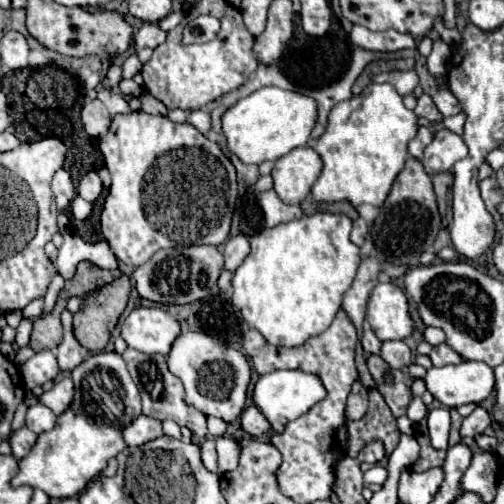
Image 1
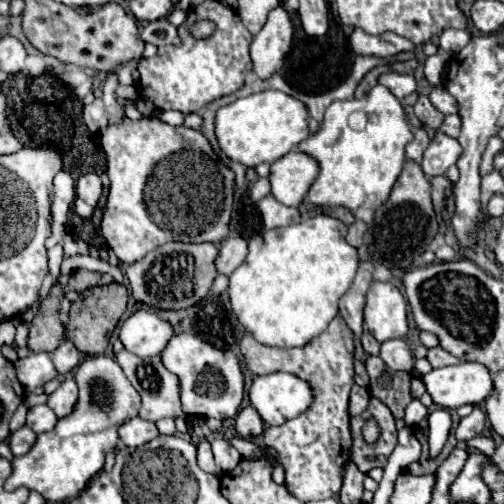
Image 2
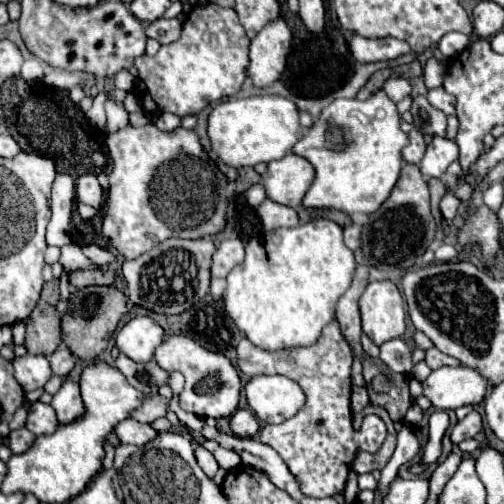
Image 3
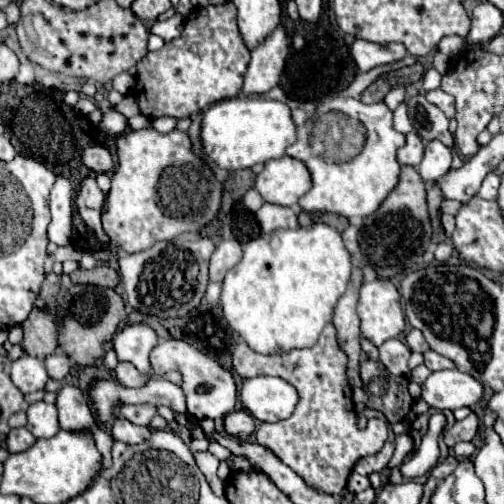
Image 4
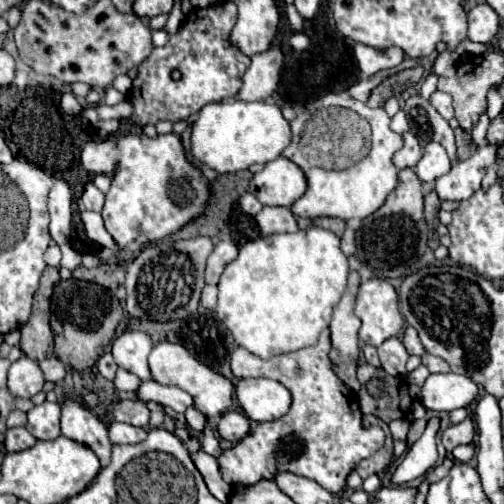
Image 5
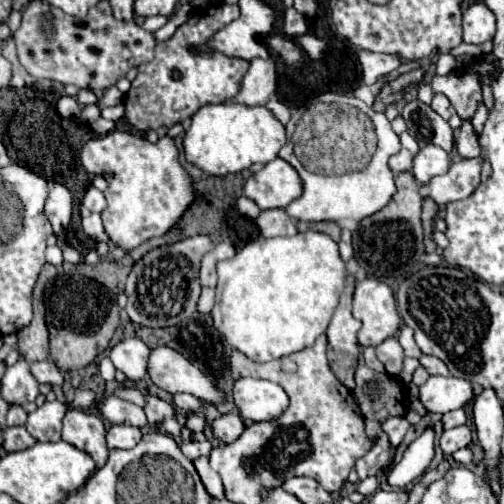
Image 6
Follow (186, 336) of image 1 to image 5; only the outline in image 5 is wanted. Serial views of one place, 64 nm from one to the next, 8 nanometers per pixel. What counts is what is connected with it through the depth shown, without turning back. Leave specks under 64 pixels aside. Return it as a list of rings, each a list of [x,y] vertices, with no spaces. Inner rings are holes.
[[[160,342],[158,346],[154,346],[150,352],[150,372],[158,384],[176,386],[192,394],[194,404],[202,414],[214,416],[214,414],[226,412],[232,404],[232,384],[224,376],[212,372],[208,366],[200,364],[194,356],[190,356],[190,352],[182,344]]]

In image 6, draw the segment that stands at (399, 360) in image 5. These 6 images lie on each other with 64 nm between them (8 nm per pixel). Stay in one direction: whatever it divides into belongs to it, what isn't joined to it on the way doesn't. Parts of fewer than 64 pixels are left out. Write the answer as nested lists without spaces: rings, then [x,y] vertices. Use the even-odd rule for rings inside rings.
[[[388,338],[380,346],[376,346],[376,354],[378,354],[378,360],[386,366],[386,372],[390,376],[396,376],[400,372],[404,352],[402,352],[402,348],[400,348],[396,338]]]

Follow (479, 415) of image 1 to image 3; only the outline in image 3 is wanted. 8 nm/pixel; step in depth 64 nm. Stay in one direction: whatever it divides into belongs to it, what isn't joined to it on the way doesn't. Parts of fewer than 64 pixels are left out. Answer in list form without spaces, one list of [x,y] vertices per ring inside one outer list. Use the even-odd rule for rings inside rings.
[[[472,410],[466,418],[458,420],[458,424],[452,428],[450,440],[452,440],[452,444],[458,444],[458,442],[462,442],[466,438],[474,438],[480,430],[482,430],[482,418],[480,418],[480,414],[476,410]]]

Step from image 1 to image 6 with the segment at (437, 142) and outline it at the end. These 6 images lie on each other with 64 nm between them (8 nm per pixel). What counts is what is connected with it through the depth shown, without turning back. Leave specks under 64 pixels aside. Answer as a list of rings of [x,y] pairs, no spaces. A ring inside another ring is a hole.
[[[426,144],[412,162],[412,174],[420,184],[428,184],[432,176],[448,172],[450,154],[434,144]]]

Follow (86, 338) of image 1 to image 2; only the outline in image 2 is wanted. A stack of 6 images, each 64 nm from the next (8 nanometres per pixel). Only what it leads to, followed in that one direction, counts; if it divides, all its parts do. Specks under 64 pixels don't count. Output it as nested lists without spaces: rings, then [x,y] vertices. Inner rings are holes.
[[[116,282],[108,286],[96,286],[90,290],[84,290],[76,302],[70,306],[70,318],[68,318],[68,328],[66,328],[66,338],[86,356],[96,356],[102,354],[108,346],[110,334],[116,328],[120,316],[126,310],[128,302],[128,290]]]

